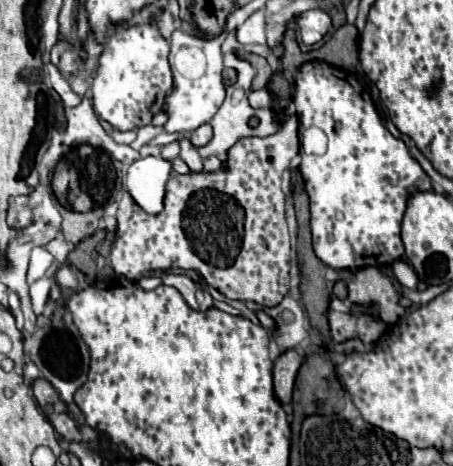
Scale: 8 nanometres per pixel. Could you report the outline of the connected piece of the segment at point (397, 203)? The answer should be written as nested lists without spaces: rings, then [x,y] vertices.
[[[322,61],[304,63],[294,77],[292,101],[296,105],[298,123],[320,127],[328,137],[328,151],[322,157],[306,155],[304,151],[300,153],[300,173],[304,177],[306,193],[310,197],[310,227],[318,259],[332,269],[392,265],[394,261],[404,257],[400,225],[406,213],[408,197],[412,197],[418,191],[434,191],[432,179],[408,153],[404,141],[396,139],[386,129],[374,107],[370,91],[354,73],[346,73],[344,69]]]

